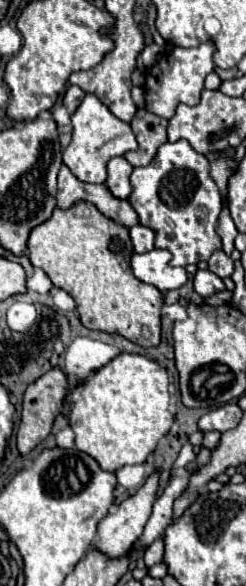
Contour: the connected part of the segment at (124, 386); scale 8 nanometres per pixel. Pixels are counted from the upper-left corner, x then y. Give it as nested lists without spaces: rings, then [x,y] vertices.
[[[120,353],[82,383],[70,411],[76,449],[94,457],[104,471],[144,463],[174,423],[168,411],[168,373],[144,355]]]

